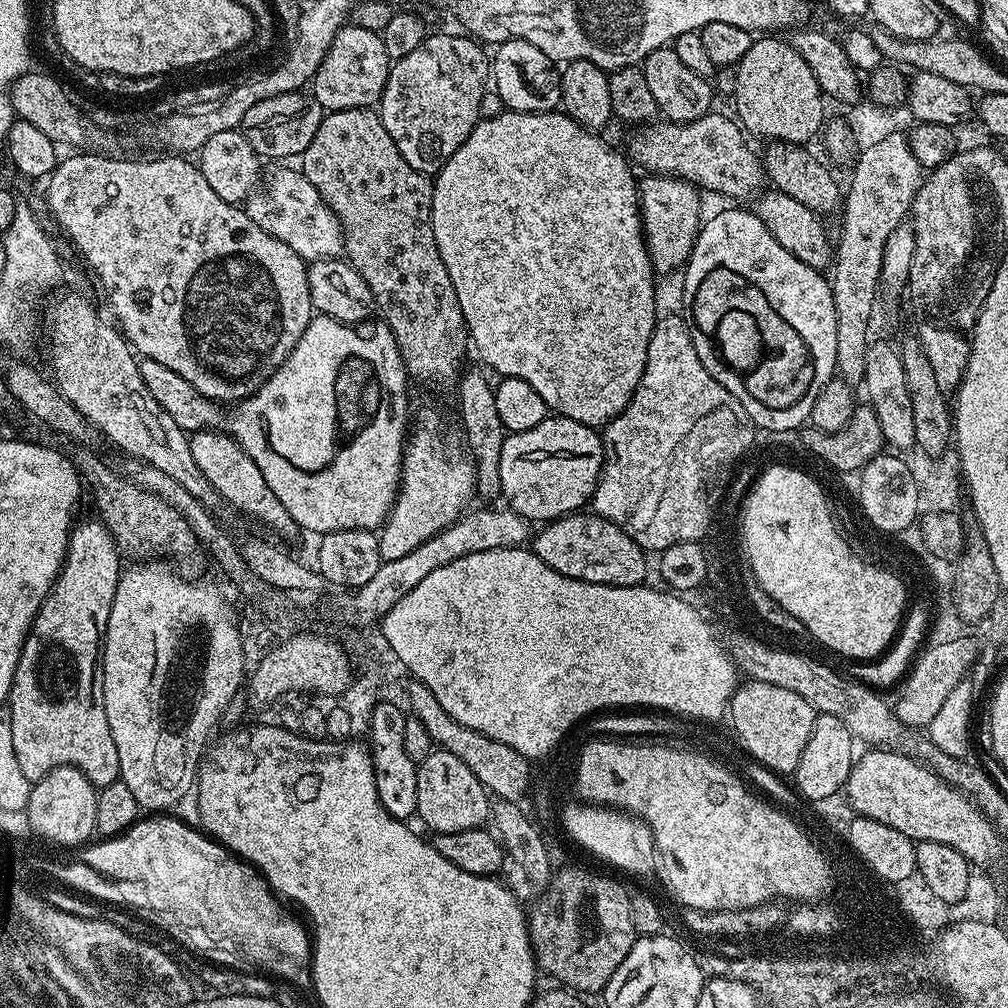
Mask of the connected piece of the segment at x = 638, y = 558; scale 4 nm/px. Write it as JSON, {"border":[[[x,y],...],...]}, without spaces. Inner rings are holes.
{"border":[[[569,514],[545,523],[541,527],[544,529],[531,537],[532,552],[538,554],[538,558],[550,566],[550,570],[558,570],[558,574],[566,574],[566,578],[619,588],[643,585],[648,576],[645,549],[634,543],[630,534],[626,534],[614,522],[595,514],[584,515]]]}

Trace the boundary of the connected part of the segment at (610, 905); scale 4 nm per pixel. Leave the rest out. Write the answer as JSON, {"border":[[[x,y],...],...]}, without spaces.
{"border":[[[564,868],[555,873],[543,889],[544,897],[527,913],[528,931],[531,935],[536,954],[536,963],[541,973],[549,972],[553,981],[575,990],[603,993],[610,982],[614,970],[622,966],[626,954],[638,939],[634,930],[634,922],[630,918],[632,905],[629,893],[624,893],[620,884],[615,884],[608,876],[599,876],[596,872],[587,872],[584,868]]]}

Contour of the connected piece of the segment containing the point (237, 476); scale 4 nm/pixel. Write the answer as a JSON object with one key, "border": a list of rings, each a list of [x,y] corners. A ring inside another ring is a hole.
{"border":[[[209,430],[206,432],[193,432],[190,436],[190,450],[194,454],[194,462],[198,462],[198,470],[210,478],[210,486],[218,490],[221,501],[225,505],[237,508],[244,516],[249,516],[252,520],[257,520],[260,524],[265,524],[272,532],[277,532],[280,536],[297,535],[298,529],[294,518],[286,514],[286,506],[278,502],[274,490],[266,486],[266,478],[262,478],[262,470],[254,466],[254,458],[238,446],[238,442],[233,436],[228,435],[223,430]]]}

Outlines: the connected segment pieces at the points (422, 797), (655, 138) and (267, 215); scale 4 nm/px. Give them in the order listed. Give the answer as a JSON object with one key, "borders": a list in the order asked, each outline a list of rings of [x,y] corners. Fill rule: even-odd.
{"borders":[[[[434,750],[419,761],[416,777],[418,778],[418,802],[416,816],[433,833],[466,831],[479,828],[490,816],[490,793],[487,788],[474,778],[466,762],[454,758],[454,754],[443,750]]],[[[710,110],[694,122],[652,122],[633,131],[636,133],[628,140],[627,152],[631,163],[636,166],[641,164],[645,173],[675,176],[678,180],[695,184],[705,193],[717,192],[720,196],[729,196],[732,202],[744,202],[740,200],[747,196],[755,197],[766,184],[761,157],[752,153],[745,129],[731,115],[723,116],[716,111]]],[[[288,166],[277,167],[280,169],[269,180],[267,177],[248,197],[246,201],[248,217],[254,222],[254,226],[262,226],[266,234],[278,238],[278,242],[286,242],[286,246],[290,246],[290,250],[294,250],[294,254],[298,254],[305,262],[339,257],[344,250],[344,231],[340,228],[338,218],[330,210],[330,206],[326,206],[322,194],[318,194],[318,190],[314,190],[312,183],[305,178],[303,171],[296,169],[295,172],[292,168],[284,167]]]]}

